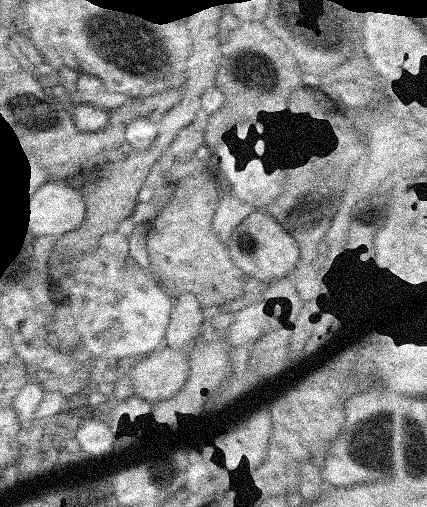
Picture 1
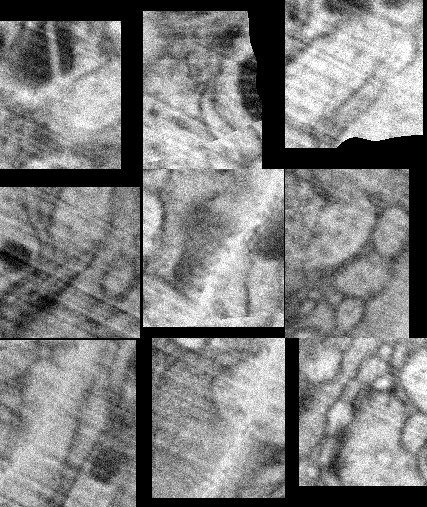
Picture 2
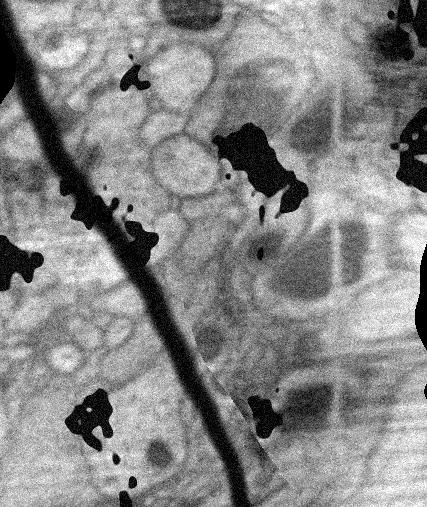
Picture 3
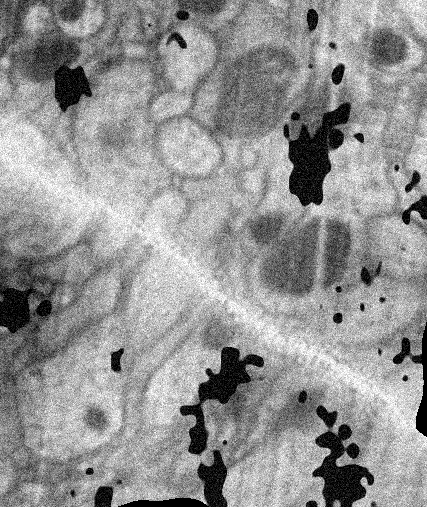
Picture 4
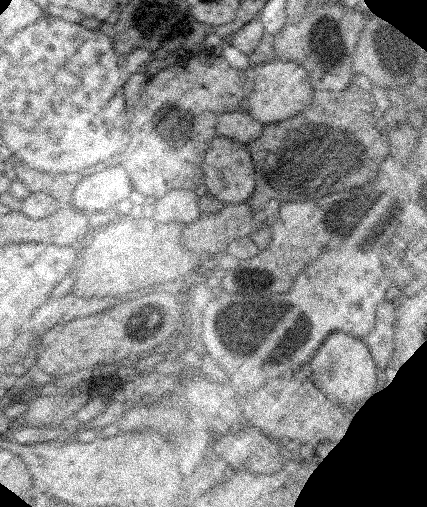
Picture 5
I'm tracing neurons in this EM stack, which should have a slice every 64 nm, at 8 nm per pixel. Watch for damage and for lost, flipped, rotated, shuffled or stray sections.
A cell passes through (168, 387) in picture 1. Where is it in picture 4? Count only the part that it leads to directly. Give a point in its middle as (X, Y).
(75, 266)

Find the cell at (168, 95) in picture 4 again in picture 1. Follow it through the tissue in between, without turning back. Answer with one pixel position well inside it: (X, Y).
(230, 212)

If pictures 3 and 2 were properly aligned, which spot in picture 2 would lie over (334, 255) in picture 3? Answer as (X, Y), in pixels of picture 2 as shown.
(51, 46)

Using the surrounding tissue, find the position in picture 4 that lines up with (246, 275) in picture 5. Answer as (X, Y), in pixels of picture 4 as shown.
(262, 222)

